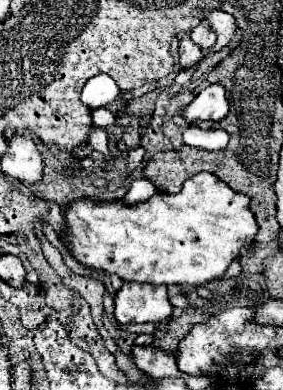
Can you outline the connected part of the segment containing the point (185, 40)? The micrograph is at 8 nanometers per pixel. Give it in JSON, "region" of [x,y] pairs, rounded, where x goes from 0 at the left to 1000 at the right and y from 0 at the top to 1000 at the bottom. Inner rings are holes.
{"region":[[[650,90],[636,100],[636,126],[629,131],[636,131],[636,172],[643,177],[664,177],[714,151],[714,131],[707,131],[707,121],[693,121],[693,110],[678,110],[671,90]]]}

